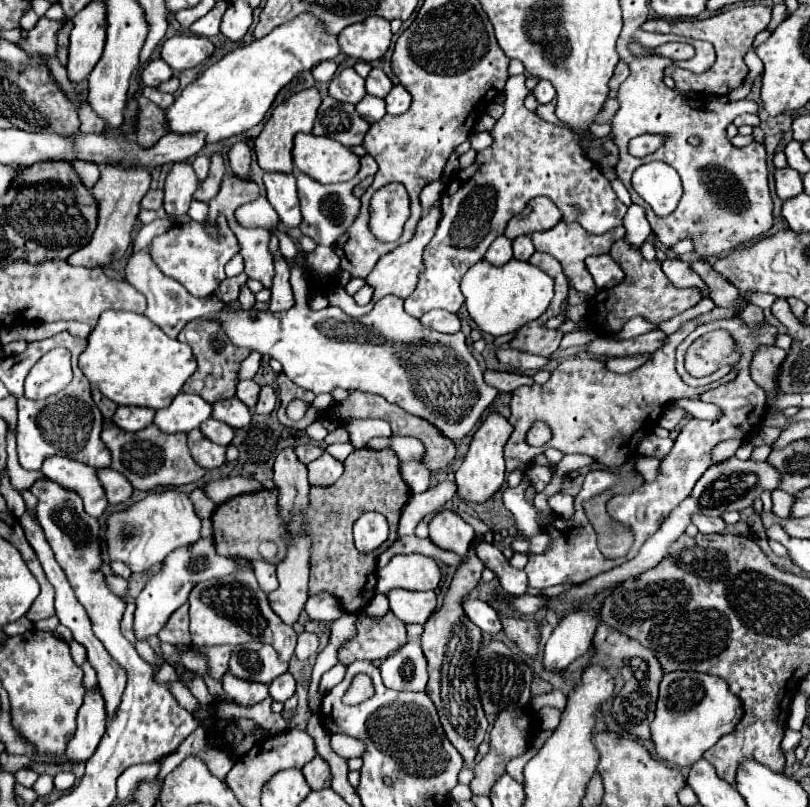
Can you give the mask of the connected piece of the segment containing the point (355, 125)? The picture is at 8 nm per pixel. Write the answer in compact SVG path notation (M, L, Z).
M325 97L311 133L335 139L345 147L353 147L363 143L367 129L369 123L357 115L355 105L341 103L333 97Z

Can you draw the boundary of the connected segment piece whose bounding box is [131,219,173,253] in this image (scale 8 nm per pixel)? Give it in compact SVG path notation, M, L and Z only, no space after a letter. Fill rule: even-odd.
M155 219L144 225L133 241L131 253L136 253L148 247L154 237L167 232L172 225L172 222L167 219Z

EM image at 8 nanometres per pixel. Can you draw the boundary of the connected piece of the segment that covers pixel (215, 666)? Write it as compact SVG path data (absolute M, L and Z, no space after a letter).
M217 645L217 647L193 647L195 653L207 657L207 667L209 675L217 681L223 679L223 675L229 671L229 657L231 657L231 647L229 645Z

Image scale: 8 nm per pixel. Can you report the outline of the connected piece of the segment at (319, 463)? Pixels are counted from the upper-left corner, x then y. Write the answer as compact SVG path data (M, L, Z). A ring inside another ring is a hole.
M323 453L319 459L307 465L307 479L311 487L329 487L333 485L341 473L343 473L343 463L335 461L331 455Z

